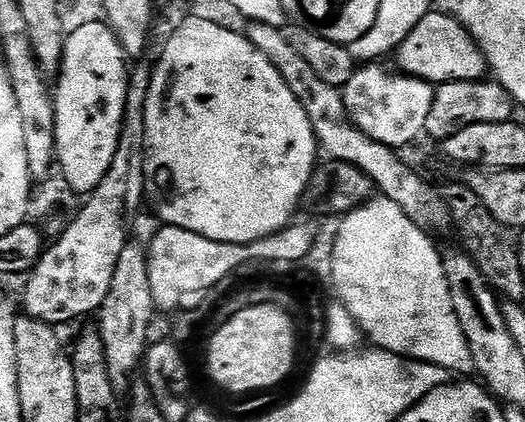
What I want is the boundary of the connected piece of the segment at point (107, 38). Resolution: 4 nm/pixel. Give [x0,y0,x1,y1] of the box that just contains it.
[54,22,130,193]

